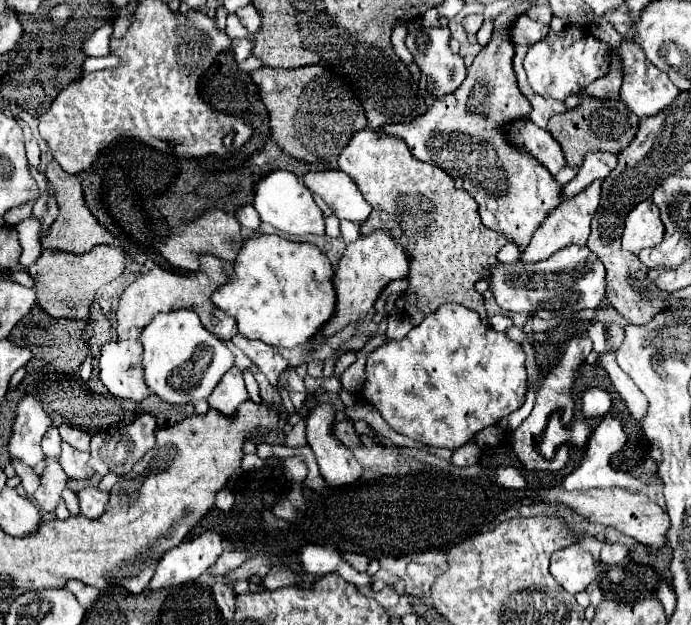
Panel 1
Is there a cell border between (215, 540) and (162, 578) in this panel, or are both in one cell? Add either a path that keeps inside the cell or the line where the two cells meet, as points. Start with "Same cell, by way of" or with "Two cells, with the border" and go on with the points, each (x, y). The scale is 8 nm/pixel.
Same cell, by way of (209, 536), (166, 572)

